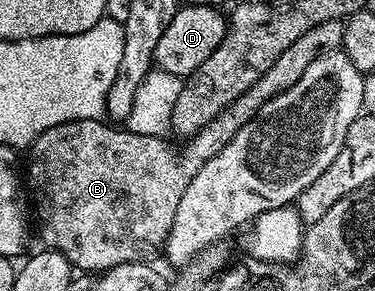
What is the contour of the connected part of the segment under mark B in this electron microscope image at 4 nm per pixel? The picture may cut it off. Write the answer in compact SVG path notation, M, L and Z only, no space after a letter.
M333 19L332 21L320 21L320 25L315 25L312 29L308 29L308 33L303 33L300 37L296 37L296 41L292 41L292 45L288 45L288 49L284 49L284 53L280 53L280 57L276 57L276 61L272 61L272 65L268 69L268 73L264 73L264 77L260 77L260 81L256 81L256 85L252 85L252 89L248 89L244 93L240 93L240 97L236 97L236 101L232 101L232 105L228 105L228 109L224 109L216 117L212 117L212 121L208 121L208 125L204 125L204 129L200 129L194 135L189 136L185 140L183 147L173 147L169 143L169 138L160 135L137 135L129 129L121 129L117 131L114 127L105 127L101 118L97 119L73 119L67 123L60 125L52 125L52 129L48 129L44 133L40 133L40 137L35 139L28 148L28 154L34 160L30 163L26 175L30 178L30 187L34 190L34 203L38 206L38 231L42 234L42 239L47 248L60 252L70 263L71 268L80 270L82 273L90 273L86 271L94 271L93 273L101 273L107 271L110 267L116 265L124 265L125 263L144 263L153 260L153 255L163 250L166 246L166 238L170 236L172 225L176 221L176 209L180 206L180 197L184 197L184 189L188 189L188 185L192 181L192 177L196 177L196 173L200 173L200 169L204 169L204 165L208 165L208 161L212 161L212 157L216 157L216 153L220 153L220 149L224 149L224 145L228 145L228 141L232 141L232 137L236 137L236 133L240 133L240 129L248 121L252 121L252 117L256 117L256 113L262 106L272 97L276 97L284 89L288 89L296 81L300 81L300 77L304 74L304 69L308 69L308 65L312 65L312 61L316 61L316 57L325 55L327 51L339 50L342 46L342 38L344 37L345 22L342 19Z

